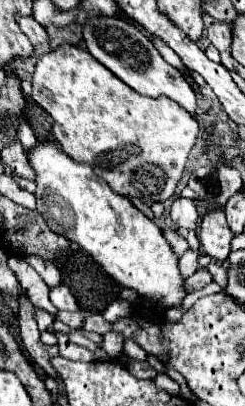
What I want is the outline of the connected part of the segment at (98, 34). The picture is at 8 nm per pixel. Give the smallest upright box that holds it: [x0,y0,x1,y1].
[83,16,195,116]

